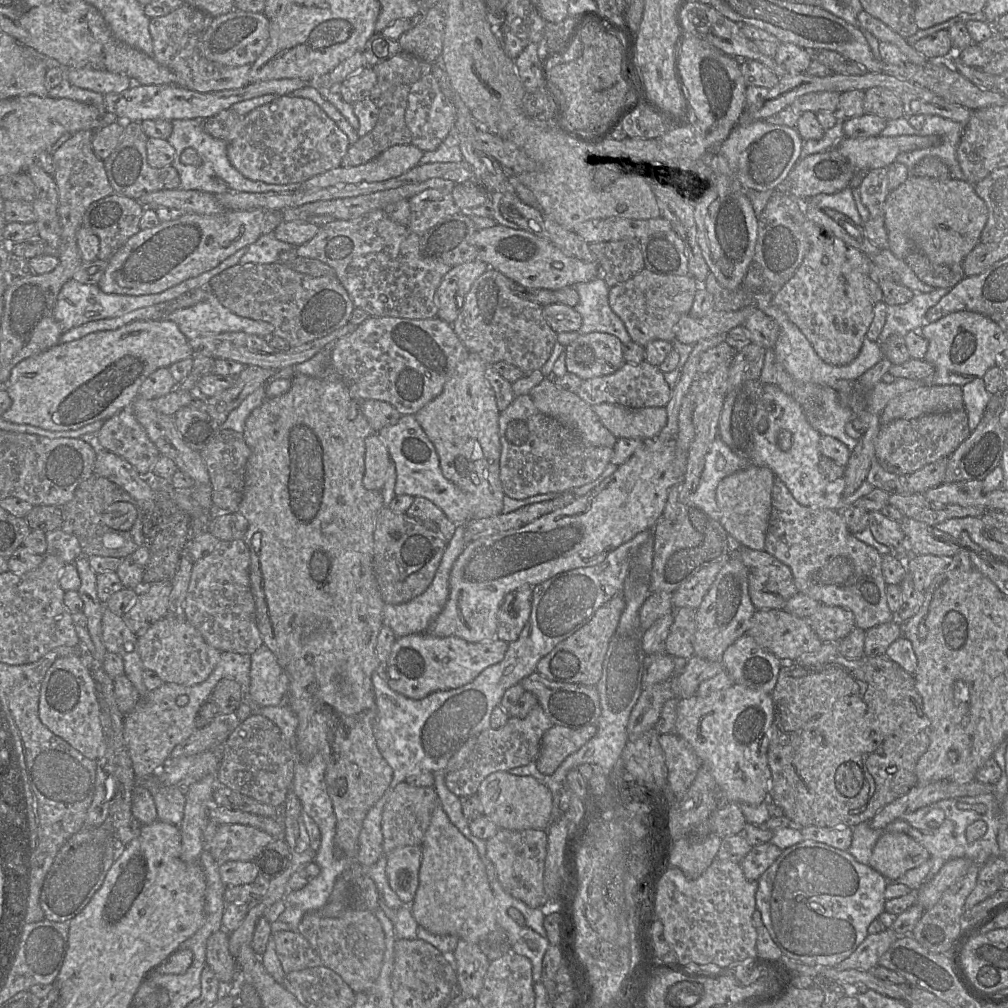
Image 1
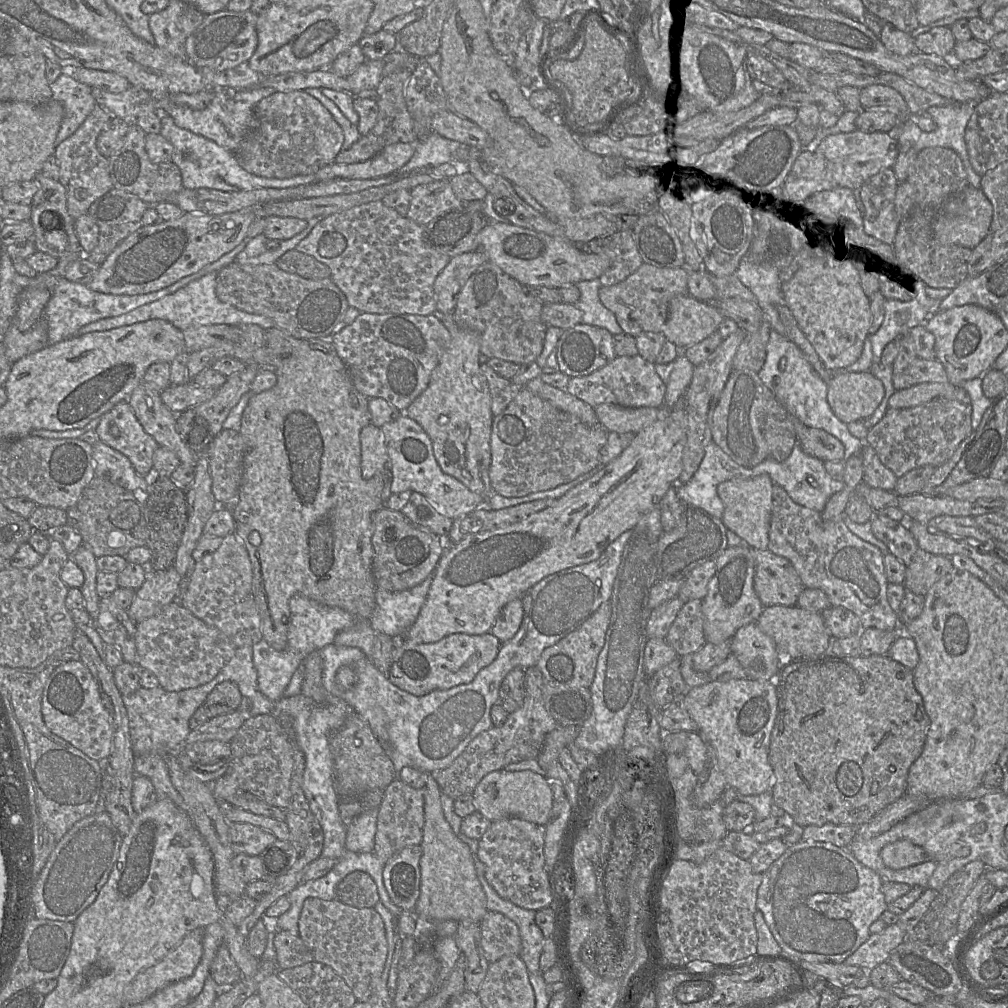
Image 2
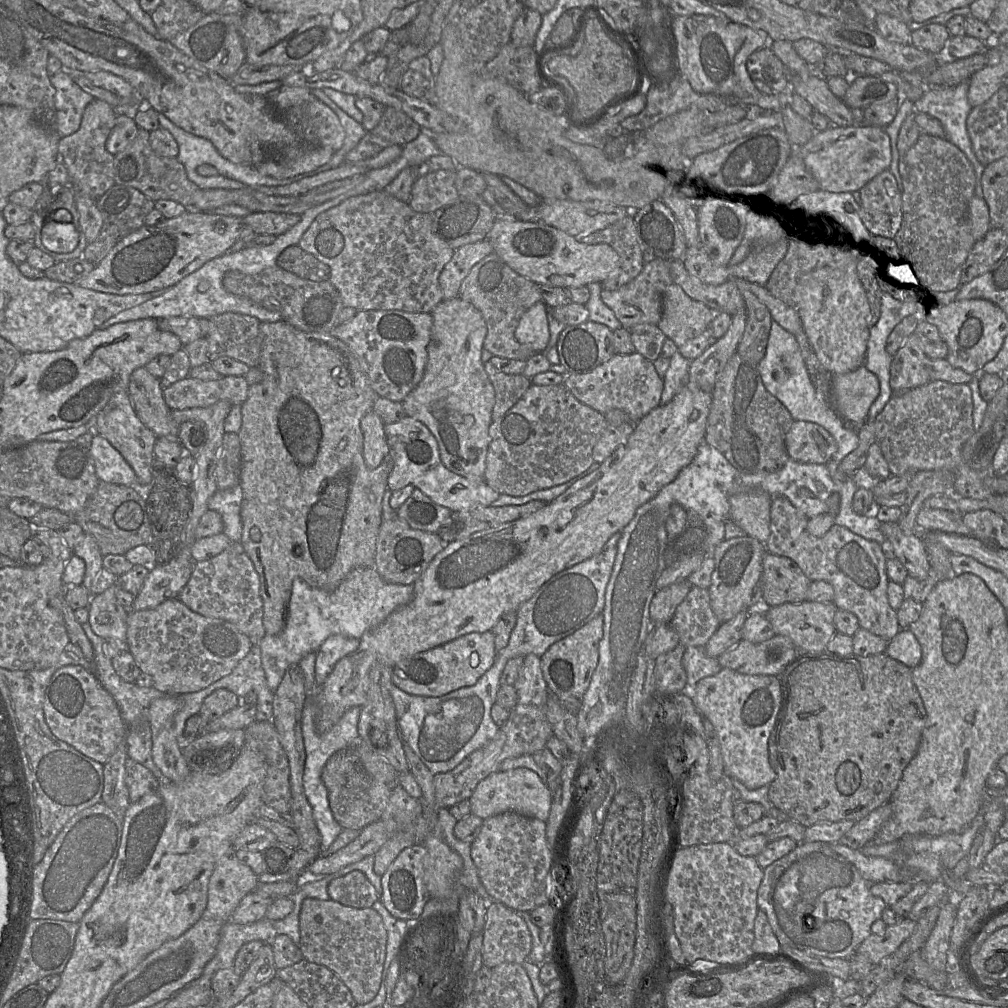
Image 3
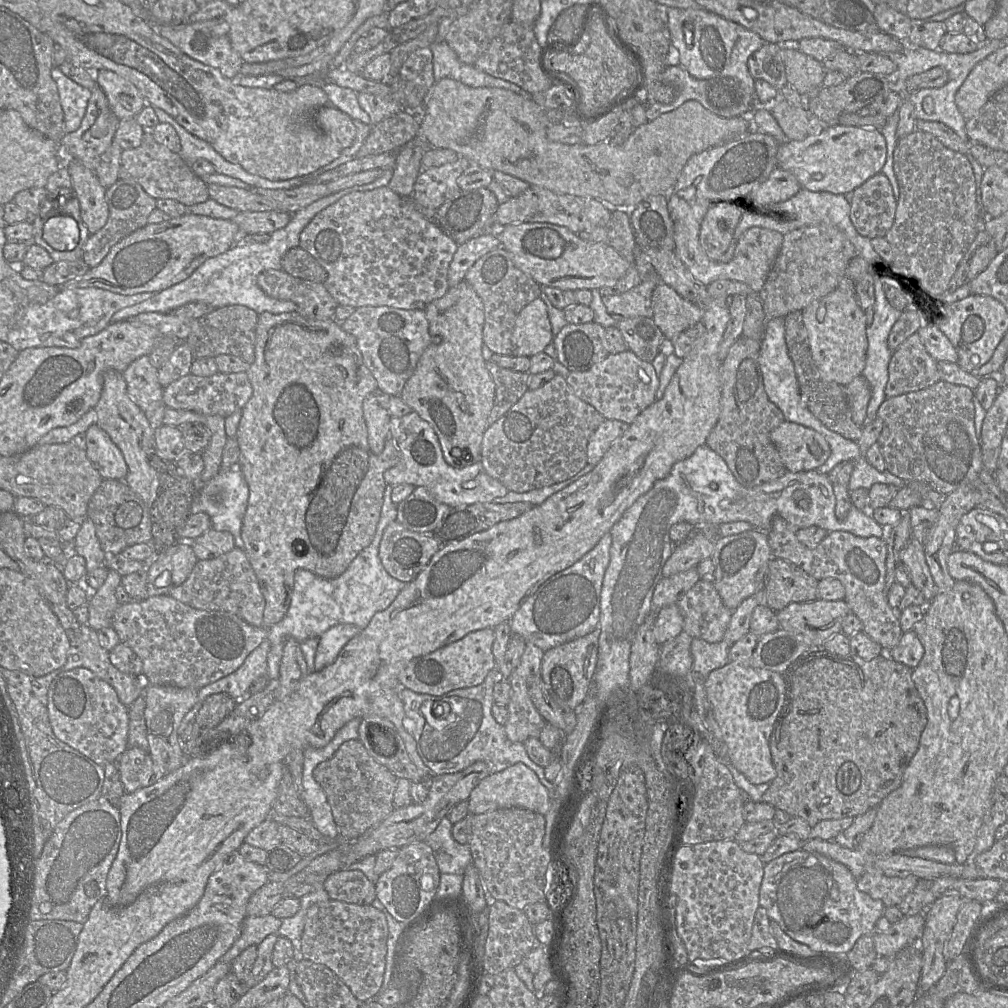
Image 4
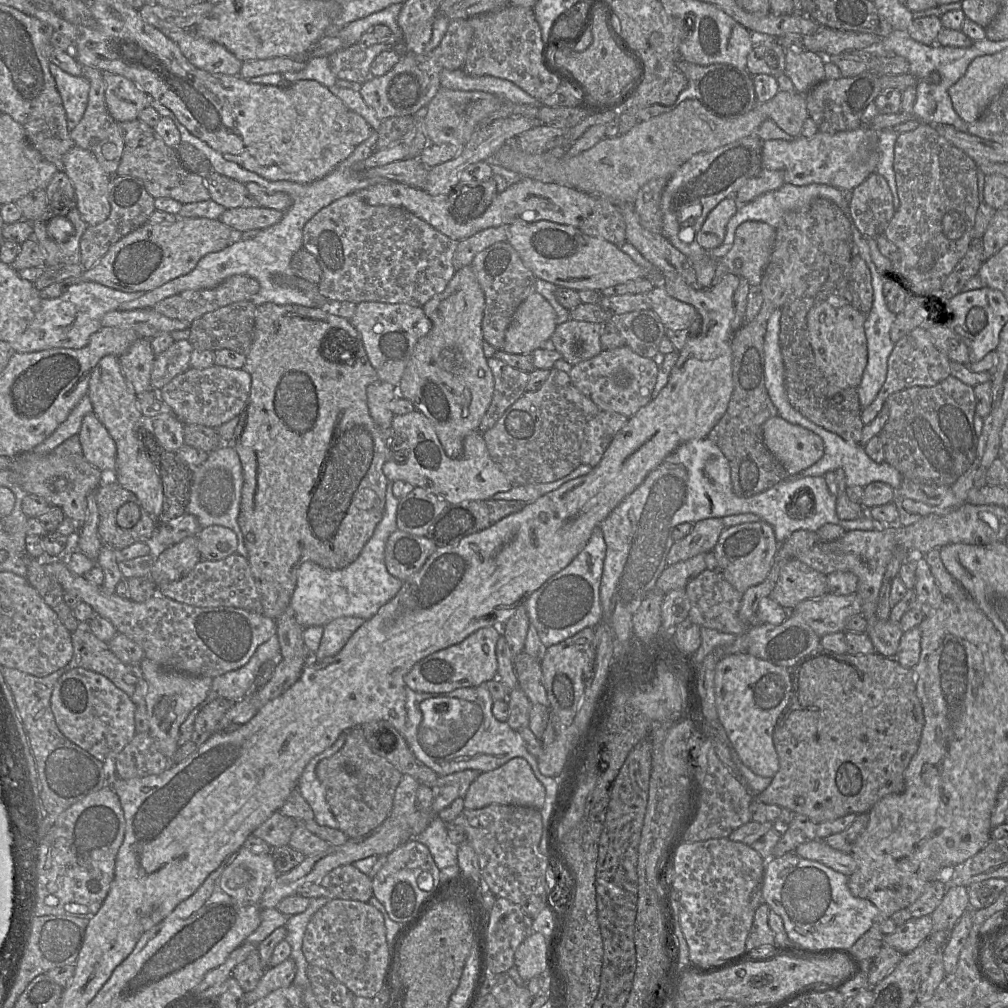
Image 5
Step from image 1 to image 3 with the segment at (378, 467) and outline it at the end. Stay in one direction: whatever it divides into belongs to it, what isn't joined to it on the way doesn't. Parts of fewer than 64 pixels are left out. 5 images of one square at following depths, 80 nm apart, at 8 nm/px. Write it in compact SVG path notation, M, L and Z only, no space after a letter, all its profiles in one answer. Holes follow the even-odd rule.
M372 410L361 419L363 434L363 457L369 469L377 468L389 454L389 445L384 431L384 423Z

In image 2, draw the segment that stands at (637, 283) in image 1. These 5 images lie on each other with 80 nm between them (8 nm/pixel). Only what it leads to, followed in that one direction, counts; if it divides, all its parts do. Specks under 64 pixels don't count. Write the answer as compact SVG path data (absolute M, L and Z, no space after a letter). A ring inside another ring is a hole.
M643 263L636 272L624 281L613 286L602 286L599 290L599 298L602 304L615 314L623 332L634 337L641 332L661 333L668 318L670 301L683 294L688 294L688 269L686 265L679 268L658 268L646 263Z

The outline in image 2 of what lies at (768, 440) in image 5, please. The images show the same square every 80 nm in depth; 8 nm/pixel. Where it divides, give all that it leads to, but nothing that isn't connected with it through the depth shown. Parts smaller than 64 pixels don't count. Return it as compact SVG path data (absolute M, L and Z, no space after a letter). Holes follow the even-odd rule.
M806 427L799 434L801 448L807 455L821 461L843 461L845 447L843 443L828 432Z

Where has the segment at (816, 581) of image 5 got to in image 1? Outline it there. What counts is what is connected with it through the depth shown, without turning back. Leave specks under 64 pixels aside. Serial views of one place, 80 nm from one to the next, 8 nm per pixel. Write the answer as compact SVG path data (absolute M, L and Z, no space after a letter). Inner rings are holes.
M741 547L731 552L730 557L738 558L746 567L749 596L757 611L783 609L786 602L798 593L791 569L766 551Z

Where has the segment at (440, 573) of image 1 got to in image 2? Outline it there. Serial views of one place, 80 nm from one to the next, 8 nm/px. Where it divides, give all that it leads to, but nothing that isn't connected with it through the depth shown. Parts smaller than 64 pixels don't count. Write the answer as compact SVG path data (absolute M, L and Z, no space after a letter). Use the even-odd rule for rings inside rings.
M433 573L412 589L390 592L376 588L376 607L371 616L374 631L377 634L389 635L395 642L397 639L403 639L404 634L416 621L432 581Z

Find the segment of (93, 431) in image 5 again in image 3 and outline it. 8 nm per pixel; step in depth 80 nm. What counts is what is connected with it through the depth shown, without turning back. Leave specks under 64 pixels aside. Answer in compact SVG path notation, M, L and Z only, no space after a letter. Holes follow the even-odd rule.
M94 433L89 452L100 481L137 487L135 472L108 440Z

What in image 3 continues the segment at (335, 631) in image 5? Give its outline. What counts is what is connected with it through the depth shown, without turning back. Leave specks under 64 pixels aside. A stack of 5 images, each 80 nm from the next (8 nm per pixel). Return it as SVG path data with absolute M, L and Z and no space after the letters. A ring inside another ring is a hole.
M341 634L331 635L323 642L316 653L315 660L315 683L317 687L323 685L336 663L354 652L359 643L360 639Z

